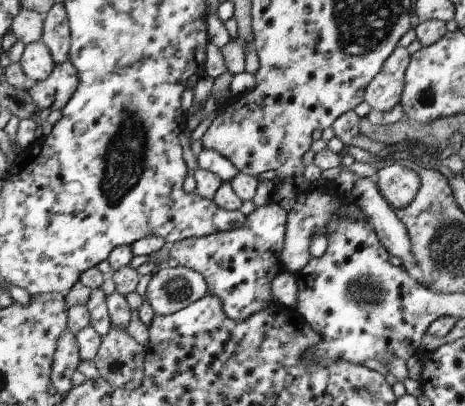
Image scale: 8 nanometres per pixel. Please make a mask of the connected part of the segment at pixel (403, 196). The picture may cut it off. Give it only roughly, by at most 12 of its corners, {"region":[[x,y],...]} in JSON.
{"region":[[397,162],[378,170],[380,194],[394,210],[414,200],[417,172]]}

